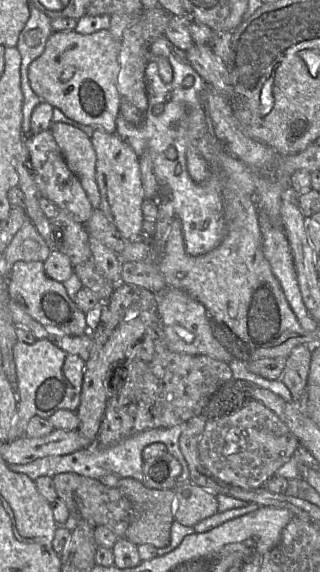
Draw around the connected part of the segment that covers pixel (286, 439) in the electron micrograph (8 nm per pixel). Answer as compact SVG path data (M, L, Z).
M251 401L234 414L207 420L198 444L202 465L215 478L243 490L264 487L301 446L287 425L259 401Z

